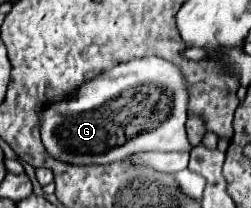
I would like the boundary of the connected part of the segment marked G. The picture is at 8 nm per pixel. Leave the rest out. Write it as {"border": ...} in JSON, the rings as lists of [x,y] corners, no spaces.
{"border":[[[148,56],[118,64],[100,74],[98,78],[86,82],[72,98],[46,106],[40,112],[42,142],[54,158],[70,164],[112,164],[116,160],[126,158],[128,154],[152,150],[164,152],[186,150],[190,153],[193,146],[187,139],[186,116],[188,116],[188,84],[182,78],[180,68],[176,68],[172,62],[164,58]]]}

